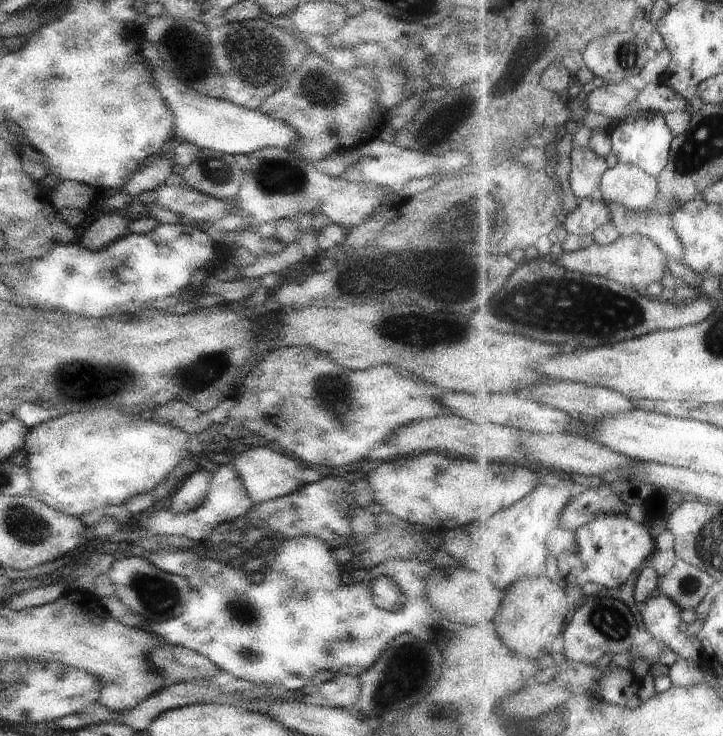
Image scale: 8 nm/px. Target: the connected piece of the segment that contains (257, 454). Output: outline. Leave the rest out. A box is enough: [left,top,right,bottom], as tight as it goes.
[234,445,307,505]

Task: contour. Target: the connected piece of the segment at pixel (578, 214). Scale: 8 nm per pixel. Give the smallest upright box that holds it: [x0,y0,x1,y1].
[564,197,612,235]

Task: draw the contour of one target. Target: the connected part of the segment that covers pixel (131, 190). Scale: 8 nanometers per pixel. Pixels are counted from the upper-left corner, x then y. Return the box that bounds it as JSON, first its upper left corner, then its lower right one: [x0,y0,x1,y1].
[122,157,176,200]

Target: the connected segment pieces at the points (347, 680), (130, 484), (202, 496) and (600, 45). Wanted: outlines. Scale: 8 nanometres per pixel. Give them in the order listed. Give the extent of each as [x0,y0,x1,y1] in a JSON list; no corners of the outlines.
[[319,673,361,709],[20,408,191,518],[171,468,213,514],[583,28,656,83]]

